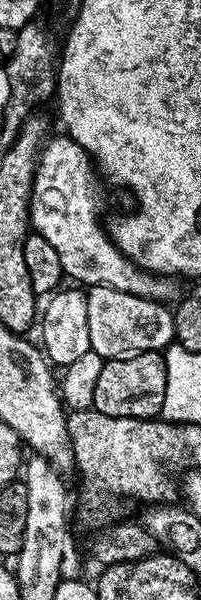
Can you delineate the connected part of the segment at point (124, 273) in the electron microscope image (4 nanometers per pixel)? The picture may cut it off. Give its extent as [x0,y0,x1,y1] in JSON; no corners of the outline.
[30,135,182,304]

